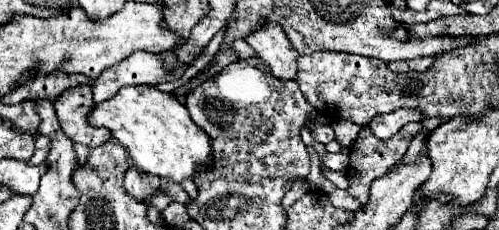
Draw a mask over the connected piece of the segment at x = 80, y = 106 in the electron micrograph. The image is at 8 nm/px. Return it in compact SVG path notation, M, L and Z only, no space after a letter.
M78 85L74 89L66 89L60 97L54 99L54 109L56 109L62 131L74 143L98 147L110 139L108 129L96 129L88 121L88 115L94 109L92 87Z

